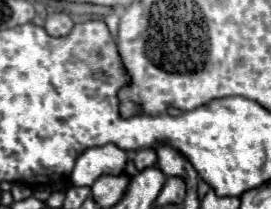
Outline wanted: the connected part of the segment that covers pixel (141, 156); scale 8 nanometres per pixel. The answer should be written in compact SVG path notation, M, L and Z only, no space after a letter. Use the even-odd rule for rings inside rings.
M142 148L134 154L134 164L138 170L144 170L146 166L154 166L156 164L156 152L154 148Z

